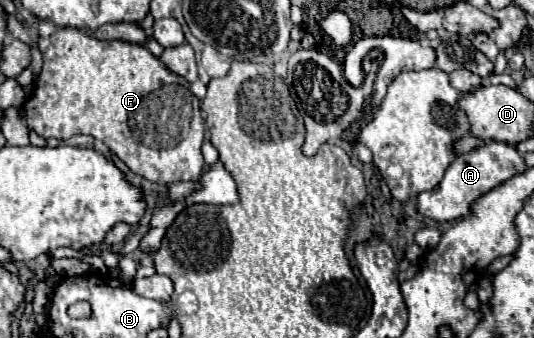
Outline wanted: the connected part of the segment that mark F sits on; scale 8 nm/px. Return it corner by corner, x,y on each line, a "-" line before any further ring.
62,29
62,31
56,31
54,35
50,37
40,37
38,39
38,47
40,47
40,53
42,53
42,59
44,59
44,67
42,67
42,73
38,77
38,87
34,87
34,93
30,99
26,99
24,103
24,115
28,119
28,127
34,129
40,137
48,139
48,137
54,137
54,139
68,139
72,135
92,135
94,139
102,141
118,159
122,159
134,173
146,177
148,181
154,181
158,185
170,185
170,183
178,183
178,181
196,181
202,173
202,167
204,167
204,157
202,157
202,141
204,141
204,127
200,127
200,133
198,133
198,139
192,139
196,137
192,131
190,131
190,125
192,125
192,113
194,113
194,95
190,91
190,83
172,73
158,57
154,57
146,45
138,45
138,43
128,43
128,41
98,41
94,37
90,37
88,33
80,31
80,29

